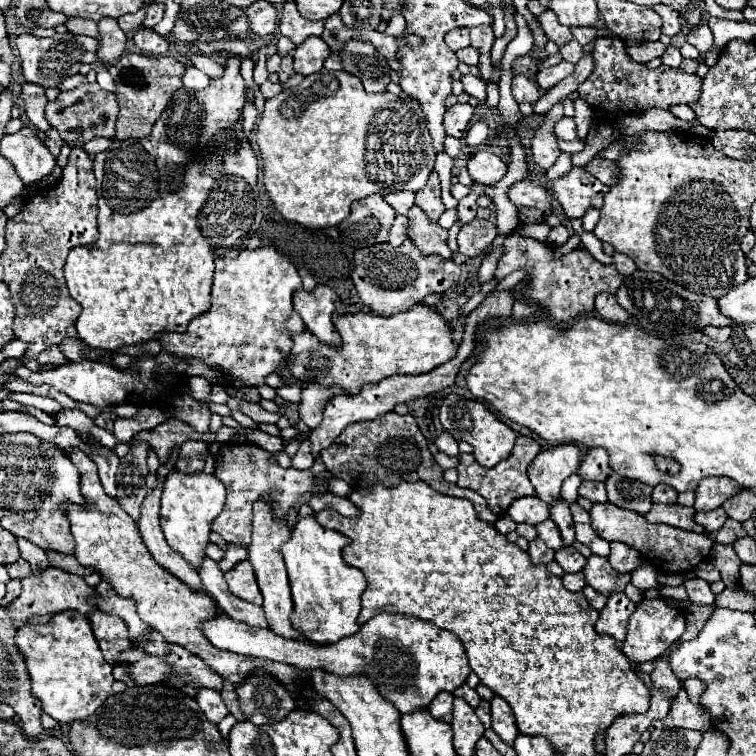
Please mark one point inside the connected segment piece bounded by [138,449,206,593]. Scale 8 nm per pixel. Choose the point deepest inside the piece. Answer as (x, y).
(149, 527)

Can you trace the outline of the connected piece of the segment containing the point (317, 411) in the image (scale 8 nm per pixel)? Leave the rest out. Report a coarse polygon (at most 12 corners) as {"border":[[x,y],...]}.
{"border":[[310,383],[302,391],[300,419],[316,429],[324,405],[350,395],[340,385]]}

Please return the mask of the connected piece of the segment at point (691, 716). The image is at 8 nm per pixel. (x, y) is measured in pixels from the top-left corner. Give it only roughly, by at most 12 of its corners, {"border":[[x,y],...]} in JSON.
{"border":[[684,689],[664,719],[652,727],[712,729],[708,709],[692,703]]}

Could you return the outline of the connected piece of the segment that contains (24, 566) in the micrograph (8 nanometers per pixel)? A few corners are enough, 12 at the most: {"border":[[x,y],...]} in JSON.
{"border":[[24,559],[8,565],[8,575],[12,579],[22,579],[32,573]]}

